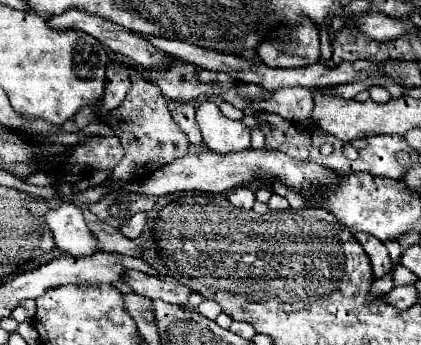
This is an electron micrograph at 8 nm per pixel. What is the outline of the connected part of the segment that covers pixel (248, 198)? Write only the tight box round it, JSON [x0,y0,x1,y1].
[227,187,255,209]

